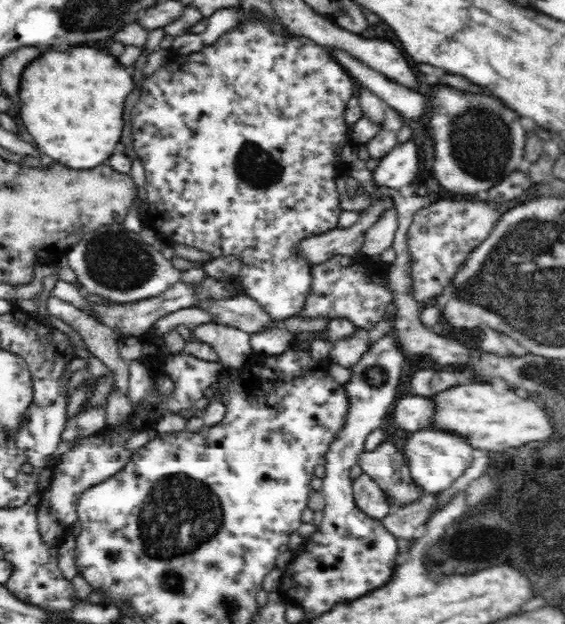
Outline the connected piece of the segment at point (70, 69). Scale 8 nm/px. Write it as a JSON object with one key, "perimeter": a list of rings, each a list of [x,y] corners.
{"perimeter":[[[73,47],[65,53],[49,51],[23,73],[19,91],[23,107],[19,107],[19,117],[42,153],[69,169],[93,169],[94,166],[107,164],[109,157],[119,150],[124,124],[123,107],[133,86],[131,75],[110,55],[103,55],[97,49]]]}

